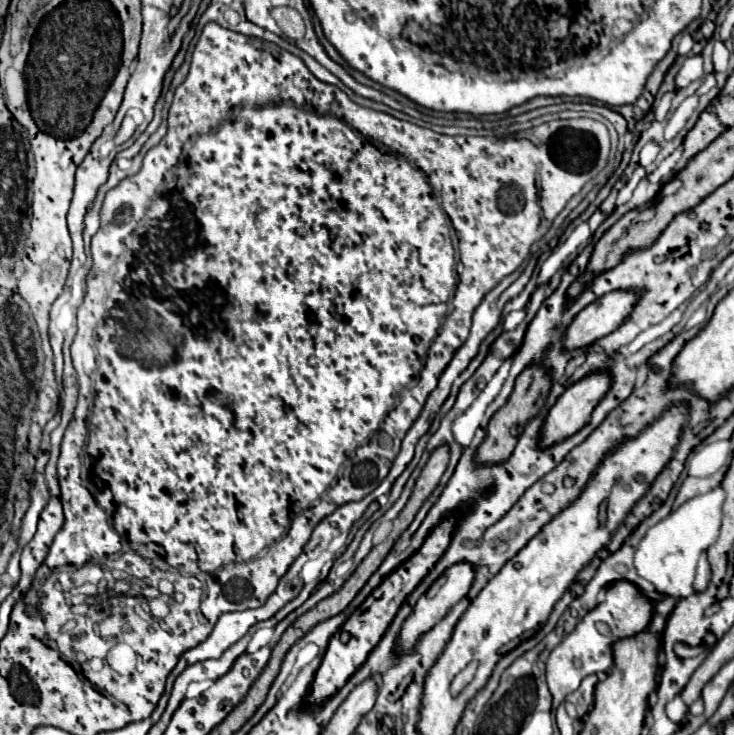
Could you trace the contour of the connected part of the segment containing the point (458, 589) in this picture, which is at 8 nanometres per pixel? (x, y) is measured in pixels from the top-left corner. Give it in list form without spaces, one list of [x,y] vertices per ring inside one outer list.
[[[460,561],[460,563],[452,565],[452,567],[448,567],[442,577],[446,577],[446,581],[444,581],[444,583],[438,583],[438,585],[432,587],[428,593],[424,593],[424,595],[418,599],[418,603],[416,603],[412,615],[406,619],[406,623],[404,623],[402,631],[400,631],[400,637],[398,637],[398,645],[396,645],[396,651],[398,651],[398,653],[410,653],[412,647],[414,647],[414,643],[420,639],[420,635],[426,633],[428,629],[432,629],[438,621],[442,621],[442,619],[446,617],[446,613],[450,611],[450,607],[454,607],[454,605],[468,593],[470,585],[472,585],[472,581],[474,581],[474,567],[472,567],[472,563]]]

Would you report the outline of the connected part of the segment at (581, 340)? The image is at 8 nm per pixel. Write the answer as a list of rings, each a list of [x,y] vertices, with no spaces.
[[[612,291],[590,303],[586,309],[582,309],[566,333],[566,347],[568,349],[580,349],[592,345],[596,339],[612,333],[628,315],[632,313],[632,307],[636,305],[636,299],[640,299],[640,291]]]

